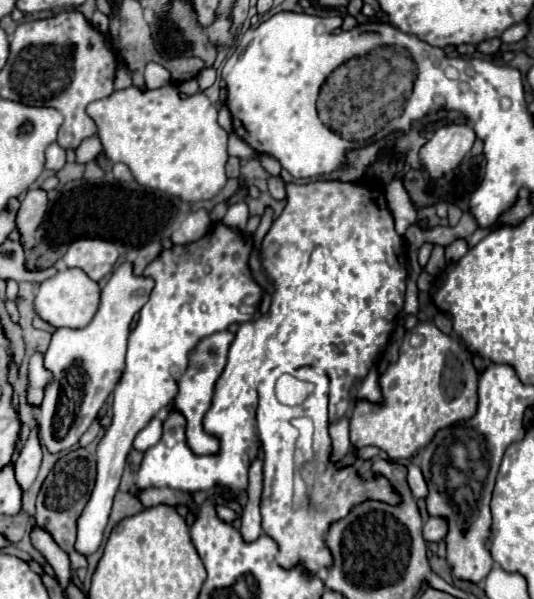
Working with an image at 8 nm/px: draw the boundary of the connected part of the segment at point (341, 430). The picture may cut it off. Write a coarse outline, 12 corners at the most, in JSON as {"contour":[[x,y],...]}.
{"contour":[[348,418],[330,424],[330,464],[352,450]]}

